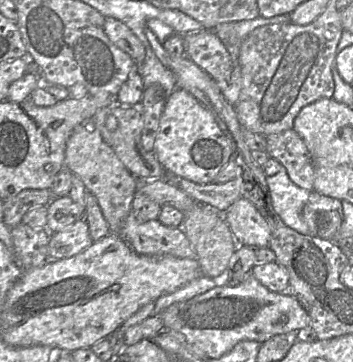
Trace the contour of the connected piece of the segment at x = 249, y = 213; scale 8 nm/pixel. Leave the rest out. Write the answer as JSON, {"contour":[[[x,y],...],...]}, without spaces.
{"contour":[[[243,197],[237,199],[223,212],[234,239],[239,245],[268,248],[270,229],[255,206]]]}

